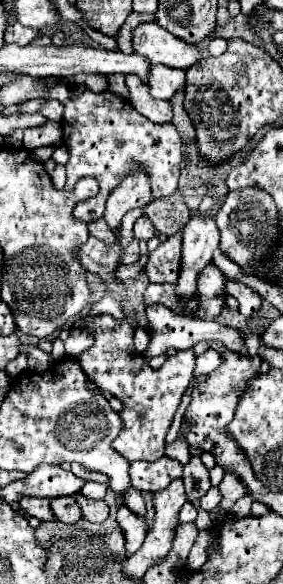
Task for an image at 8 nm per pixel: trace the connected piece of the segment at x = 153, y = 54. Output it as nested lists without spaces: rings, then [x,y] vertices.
[[[142,23],[134,29],[134,51],[148,57],[154,65],[188,69],[202,61],[202,51],[196,45],[174,37],[158,23]]]

